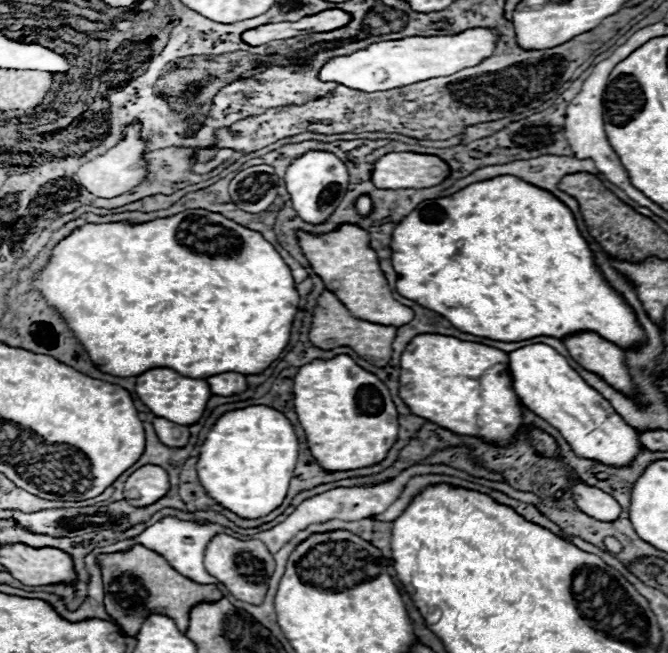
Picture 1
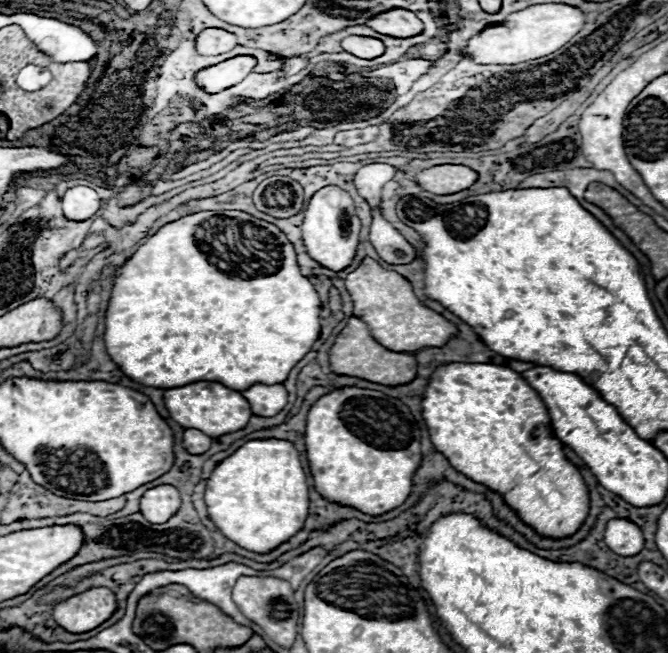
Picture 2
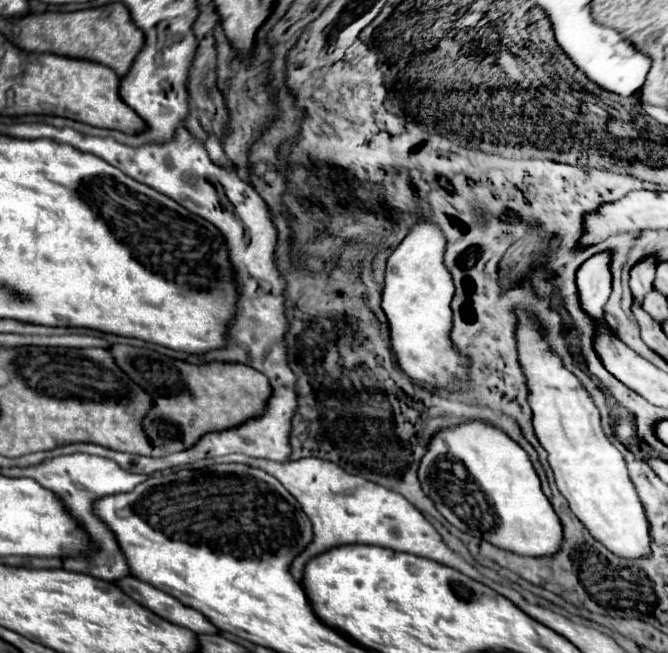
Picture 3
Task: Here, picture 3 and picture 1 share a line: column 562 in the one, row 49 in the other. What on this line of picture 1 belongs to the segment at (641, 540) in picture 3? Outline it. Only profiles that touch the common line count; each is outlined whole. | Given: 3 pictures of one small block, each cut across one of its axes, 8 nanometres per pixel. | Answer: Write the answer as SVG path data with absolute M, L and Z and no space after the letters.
M468 28L456 36L410 36L404 40L388 40L388 42L378 42L378 44L370 44L366 50L358 50L350 56L340 56L340 58L332 58L322 70L320 70L320 80L328 80L328 82L338 82L344 86L350 86L354 90L362 90L362 92L380 92L380 90L392 90L392 88L402 88L408 84L416 84L428 78L438 78L438 76L452 76L464 68L472 68L478 66L484 58L492 56L492 52L496 50L496 42L498 42L498 32L490 30L490 28Z

